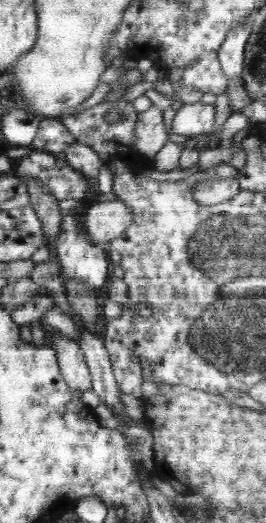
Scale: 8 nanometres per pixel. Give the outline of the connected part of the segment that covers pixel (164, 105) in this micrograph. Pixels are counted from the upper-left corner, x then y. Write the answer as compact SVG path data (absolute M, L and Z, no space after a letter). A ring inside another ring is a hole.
M147 90L146 97L152 105L142 113L137 113L136 129L134 129L134 148L144 158L152 158L168 141L168 132L164 125L164 111L171 109L172 99L154 90Z

